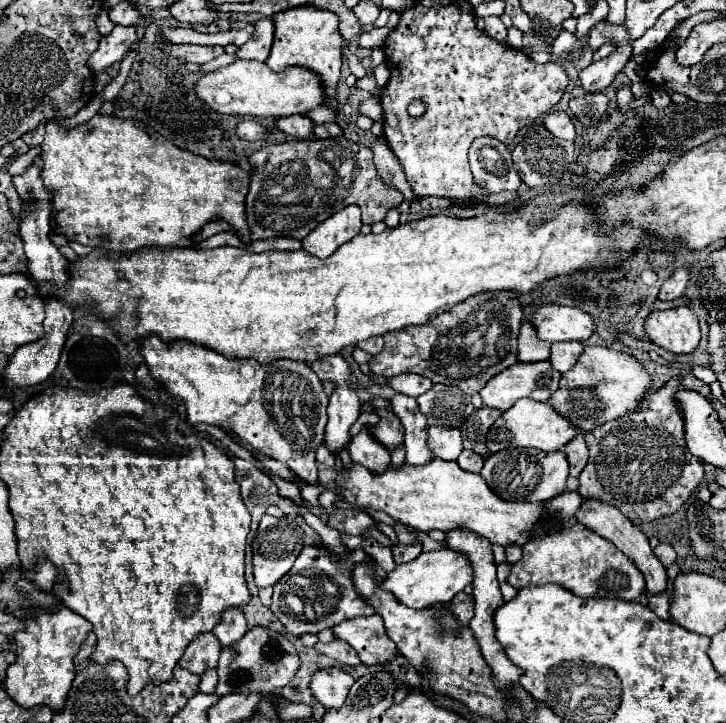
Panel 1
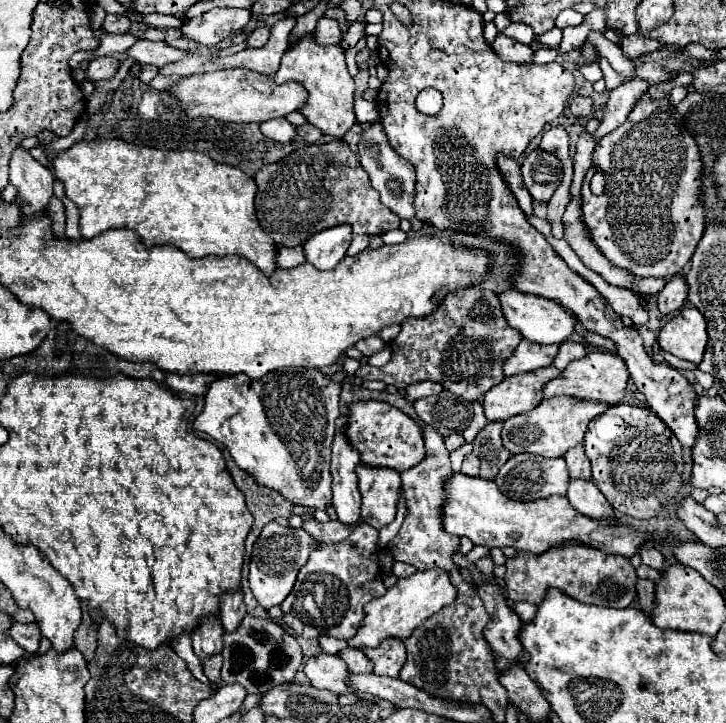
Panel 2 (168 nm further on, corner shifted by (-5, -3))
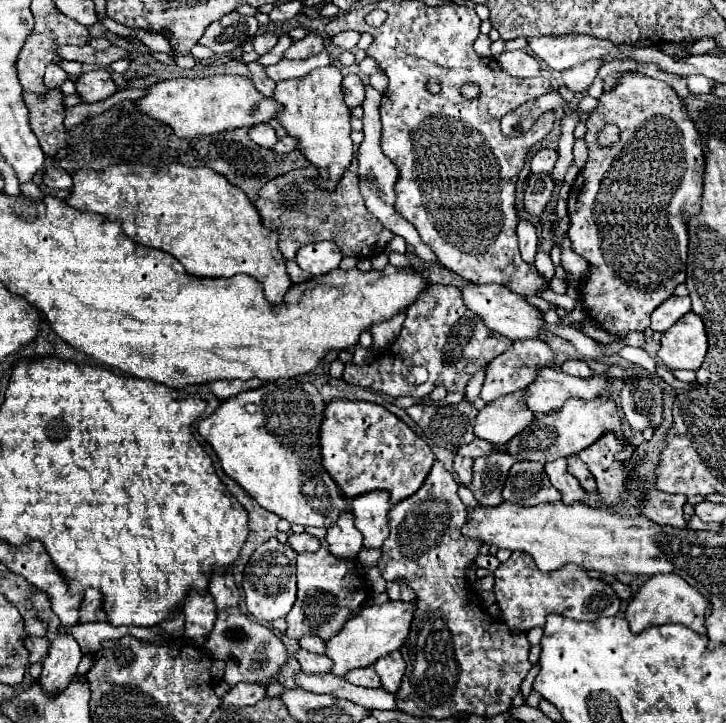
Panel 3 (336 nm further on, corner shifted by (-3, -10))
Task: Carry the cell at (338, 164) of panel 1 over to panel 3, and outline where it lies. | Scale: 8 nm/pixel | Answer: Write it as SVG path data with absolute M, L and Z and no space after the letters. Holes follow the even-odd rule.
M313 164L291 170L269 180L259 190L255 206L263 226L279 236L279 250L285 260L295 260L295 254L301 246L323 240L335 242L343 256L375 258L393 238L393 232L387 230L365 208L365 200L361 198L357 186L357 176L351 170L345 170L345 176L341 176L335 190L325 190L317 184L317 168Z

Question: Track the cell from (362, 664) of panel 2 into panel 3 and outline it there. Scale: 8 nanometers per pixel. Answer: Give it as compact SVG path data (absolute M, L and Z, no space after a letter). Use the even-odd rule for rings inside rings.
M371 666L365 668L357 668L357 670L349 670L349 674L345 674L345 680L357 684L357 686L365 686L365 688L379 688L379 676L375 674L375 670Z

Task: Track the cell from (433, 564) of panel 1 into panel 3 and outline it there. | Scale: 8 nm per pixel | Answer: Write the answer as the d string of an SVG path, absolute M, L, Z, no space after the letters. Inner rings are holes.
M387 600L385 604L373 604L365 606L357 618L349 620L343 630L333 636L327 642L327 656L335 662L333 674L343 676L345 672L361 666L371 666L381 656L387 656L395 650L399 650L409 634L409 626L413 620L413 610L417 610L415 602L403 602L403 600Z

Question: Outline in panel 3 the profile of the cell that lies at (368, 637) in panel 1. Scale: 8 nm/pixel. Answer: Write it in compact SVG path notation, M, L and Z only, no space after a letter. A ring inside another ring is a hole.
M393 652L385 658L379 658L375 664L373 664L373 670L379 674L381 678L381 686L389 692L397 692L399 690L399 684L401 684L401 678L405 674L405 662L403 662L403 656L399 652Z

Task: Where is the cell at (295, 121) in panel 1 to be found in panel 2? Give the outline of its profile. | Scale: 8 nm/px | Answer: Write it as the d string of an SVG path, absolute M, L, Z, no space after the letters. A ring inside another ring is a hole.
M271 119L259 125L261 133L277 143L289 143L295 137L295 127L287 119Z

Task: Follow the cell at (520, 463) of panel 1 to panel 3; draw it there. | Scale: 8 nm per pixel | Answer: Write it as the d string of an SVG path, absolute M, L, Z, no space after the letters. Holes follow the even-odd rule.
M515 462L503 486L503 500L517 506L537 506L557 502L561 494L545 478L545 466L541 462Z

